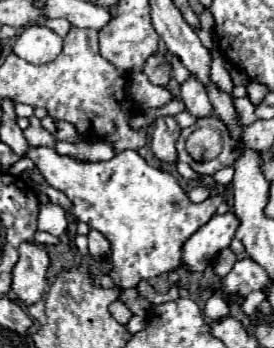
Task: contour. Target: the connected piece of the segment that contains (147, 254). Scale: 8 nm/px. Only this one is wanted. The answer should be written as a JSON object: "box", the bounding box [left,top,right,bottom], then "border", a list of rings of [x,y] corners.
{"box":[26,146,226,288],"border":[[[28,146],[26,158],[34,162],[50,186],[66,194],[80,222],[86,222],[108,238],[114,262],[112,278],[120,288],[132,288],[140,280],[180,268],[184,242],[226,200],[226,194],[218,194],[200,204],[192,204],[168,172],[146,164],[136,150],[124,150],[106,162],[84,162],[62,156],[54,148]]]}

